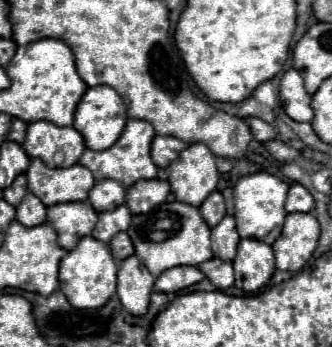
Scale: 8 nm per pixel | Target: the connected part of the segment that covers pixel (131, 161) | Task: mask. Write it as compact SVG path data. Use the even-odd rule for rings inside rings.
M128 119L120 139L110 149L104 149L104 151L86 149L82 153L82 157L80 157L80 165L88 167L96 181L100 181L100 179L116 179L116 181L122 181L124 187L130 187L132 183L136 183L140 179L156 179L158 167L154 165L154 161L150 157L150 143L152 143L154 135L156 135L156 131L152 129L152 125L148 121Z

